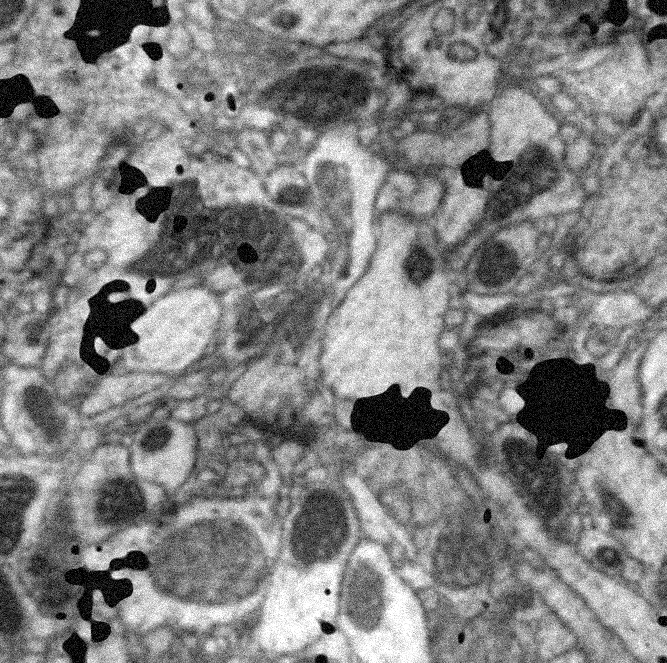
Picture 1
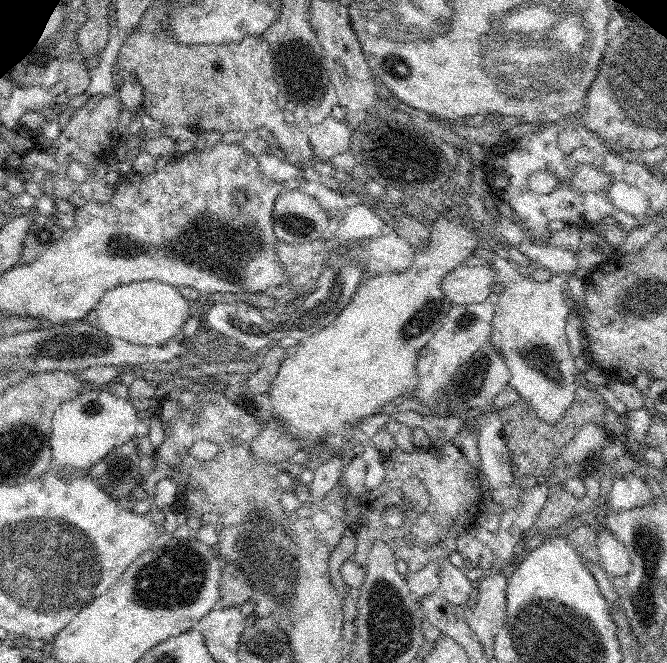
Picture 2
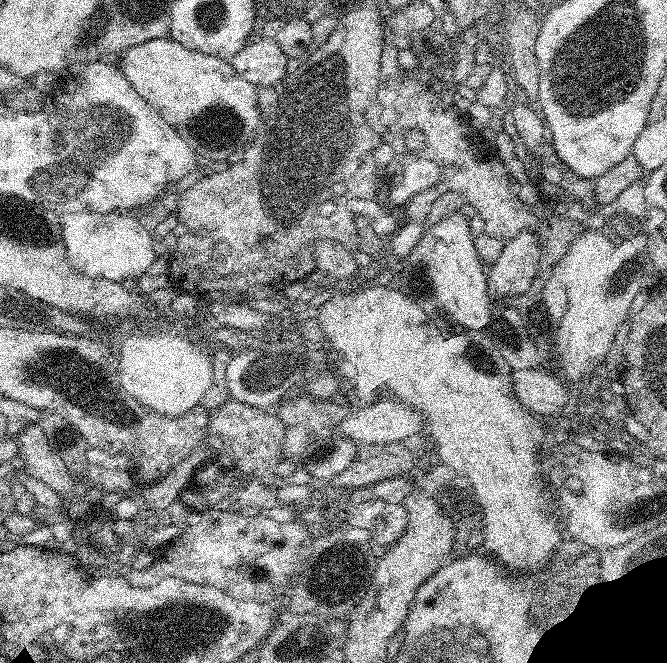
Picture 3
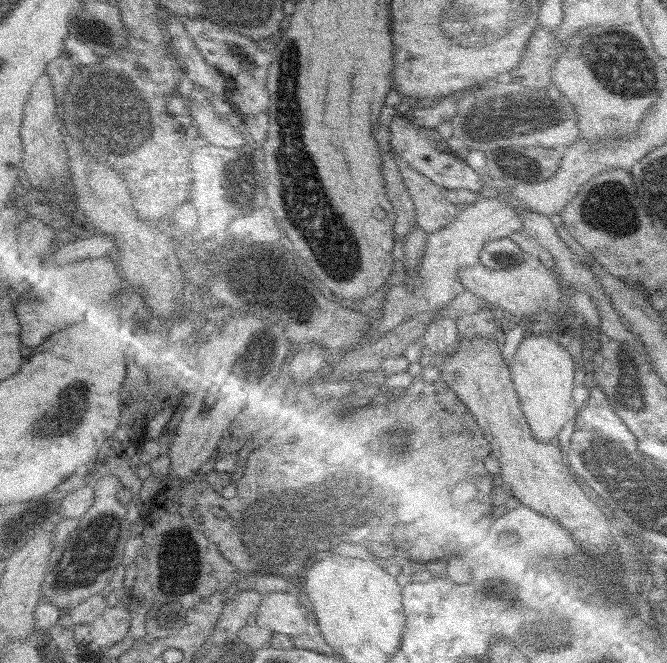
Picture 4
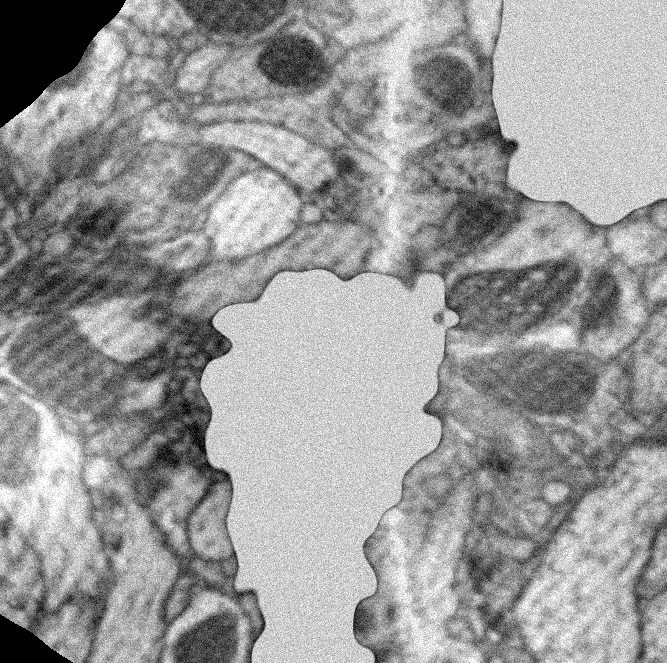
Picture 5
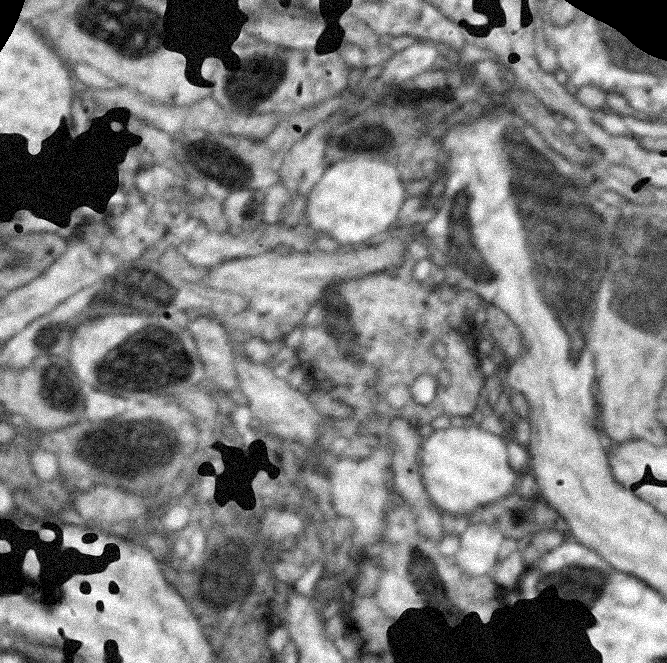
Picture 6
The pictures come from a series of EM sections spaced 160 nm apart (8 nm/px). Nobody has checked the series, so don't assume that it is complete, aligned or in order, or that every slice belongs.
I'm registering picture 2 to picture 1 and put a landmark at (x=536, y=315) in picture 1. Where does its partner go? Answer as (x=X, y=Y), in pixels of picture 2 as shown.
(x=462, y=458)

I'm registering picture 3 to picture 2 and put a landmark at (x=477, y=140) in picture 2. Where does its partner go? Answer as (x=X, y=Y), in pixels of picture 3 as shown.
(x=523, y=527)

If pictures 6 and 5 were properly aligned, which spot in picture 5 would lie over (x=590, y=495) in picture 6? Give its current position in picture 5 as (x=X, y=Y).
(x=140, y=595)

